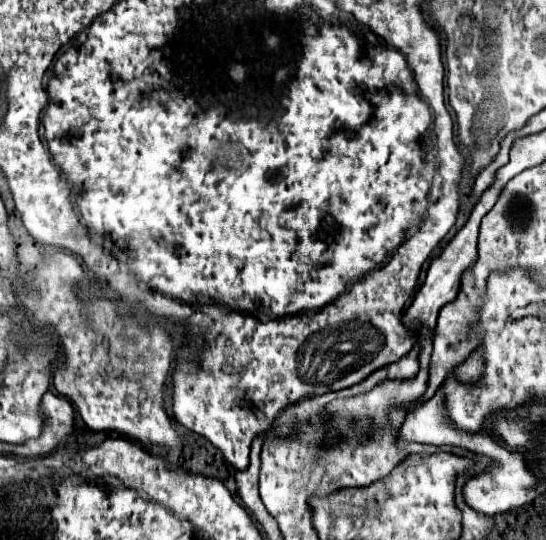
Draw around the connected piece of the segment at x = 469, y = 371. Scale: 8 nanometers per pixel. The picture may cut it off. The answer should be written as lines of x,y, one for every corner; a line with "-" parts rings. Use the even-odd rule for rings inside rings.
473,351
457,369
455,369
455,377
461,379
461,383
473,383
479,377
483,377
485,371
485,357
479,351

